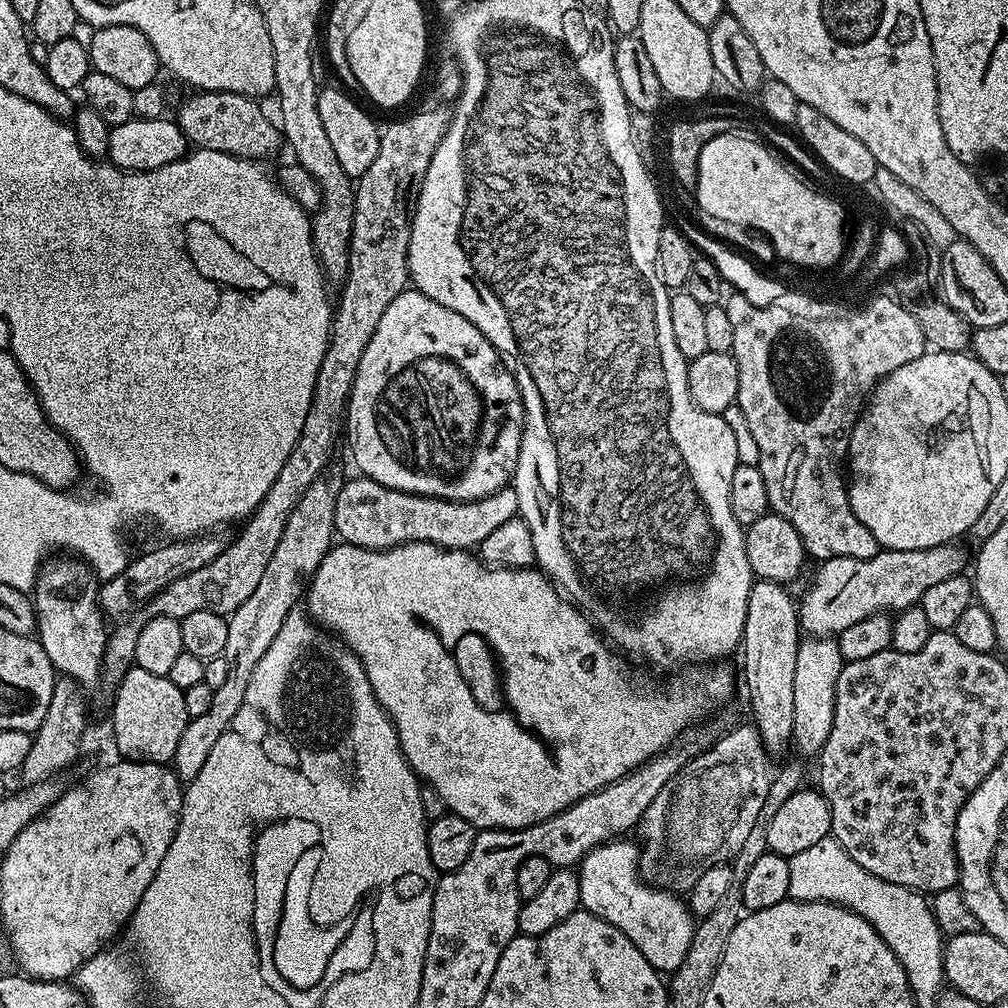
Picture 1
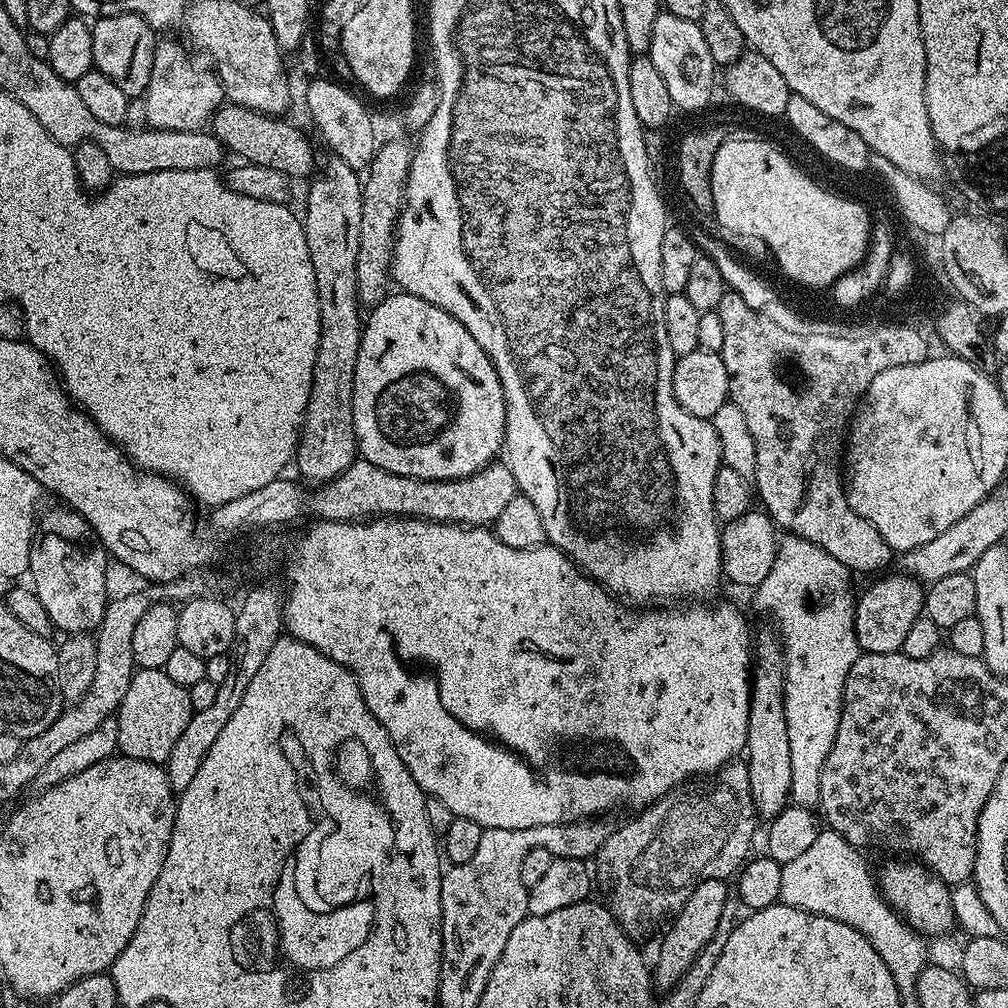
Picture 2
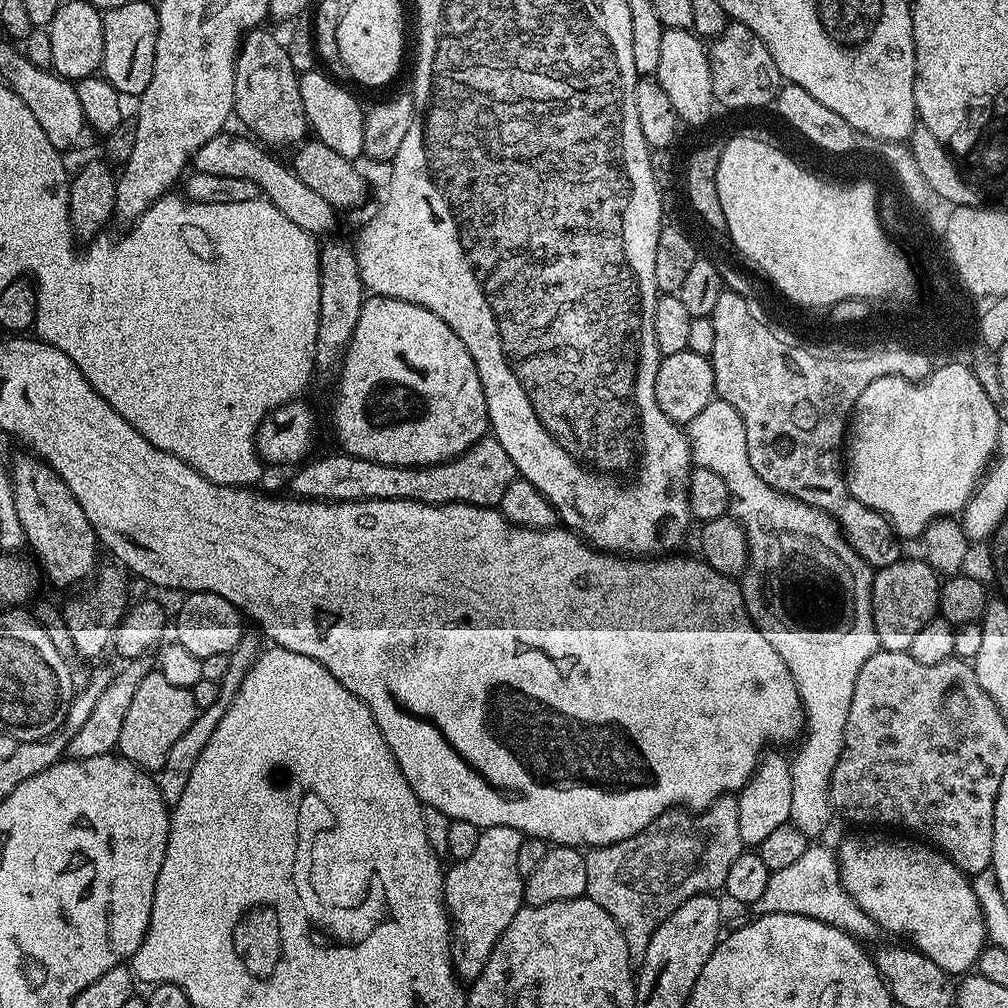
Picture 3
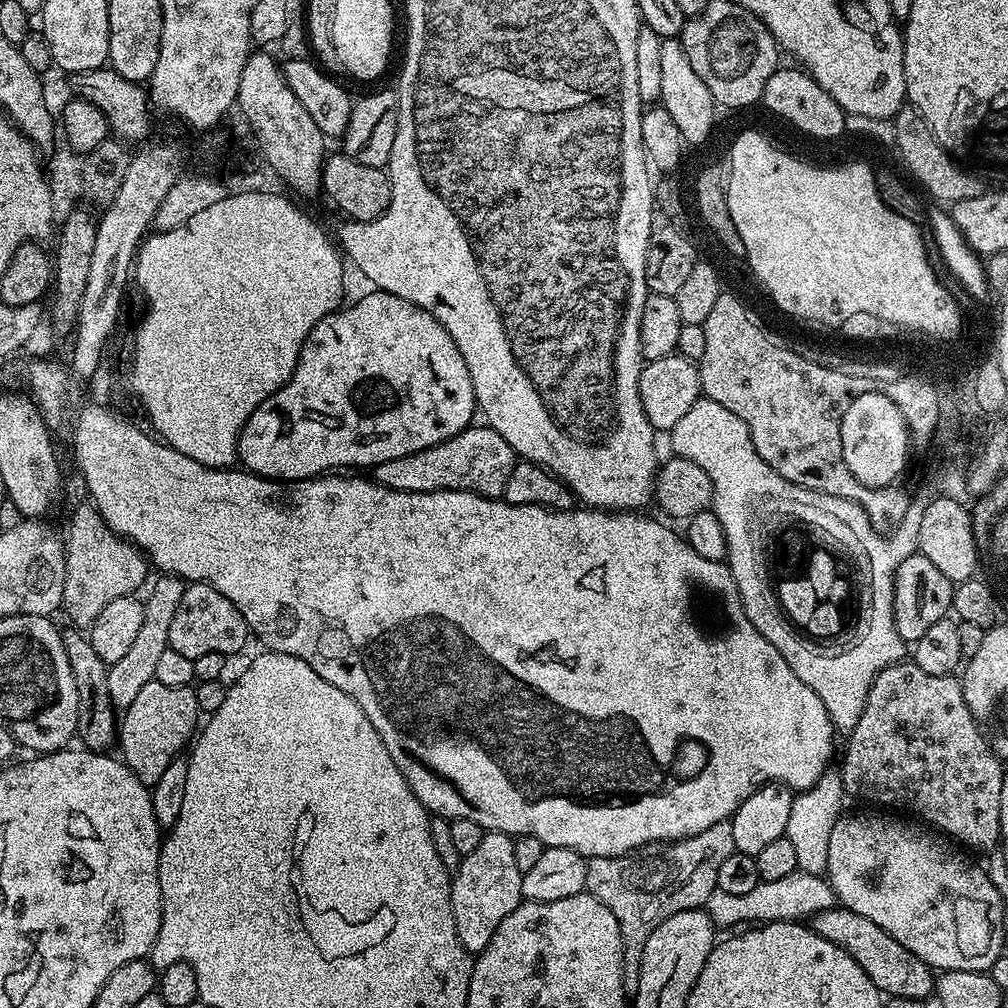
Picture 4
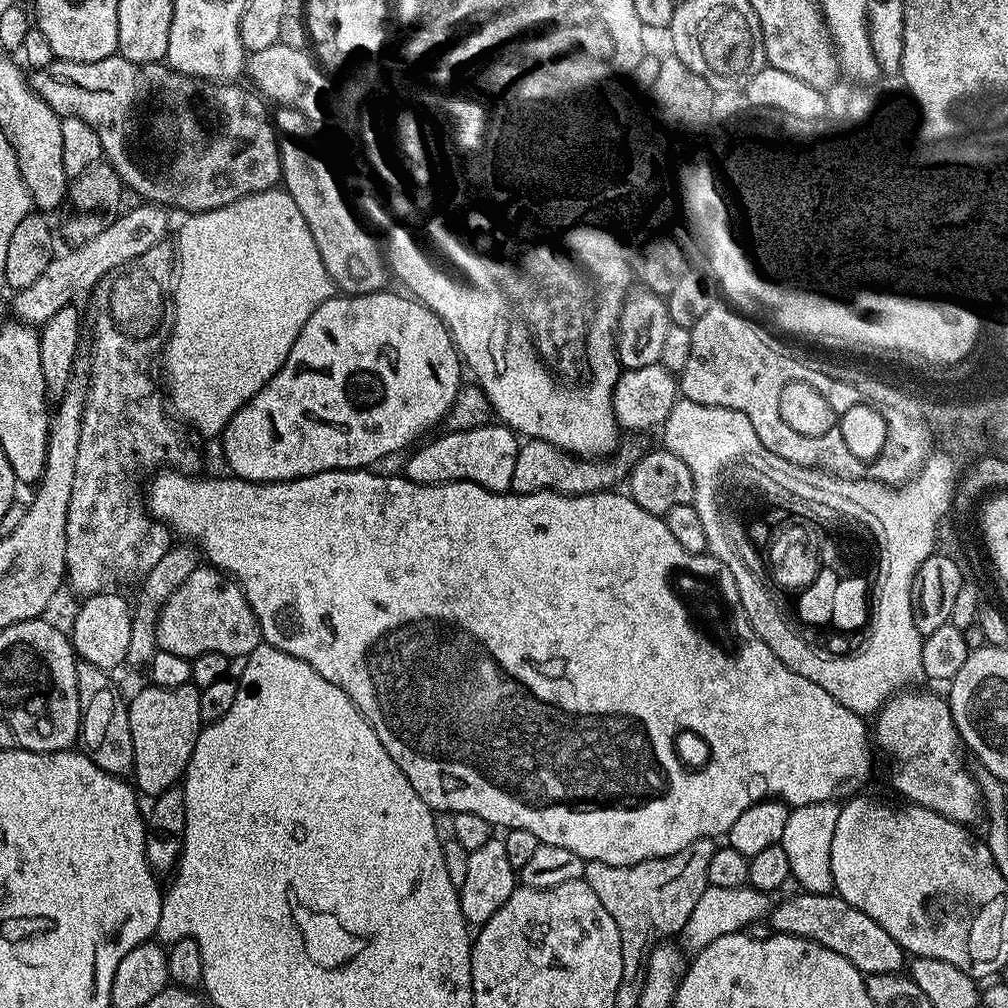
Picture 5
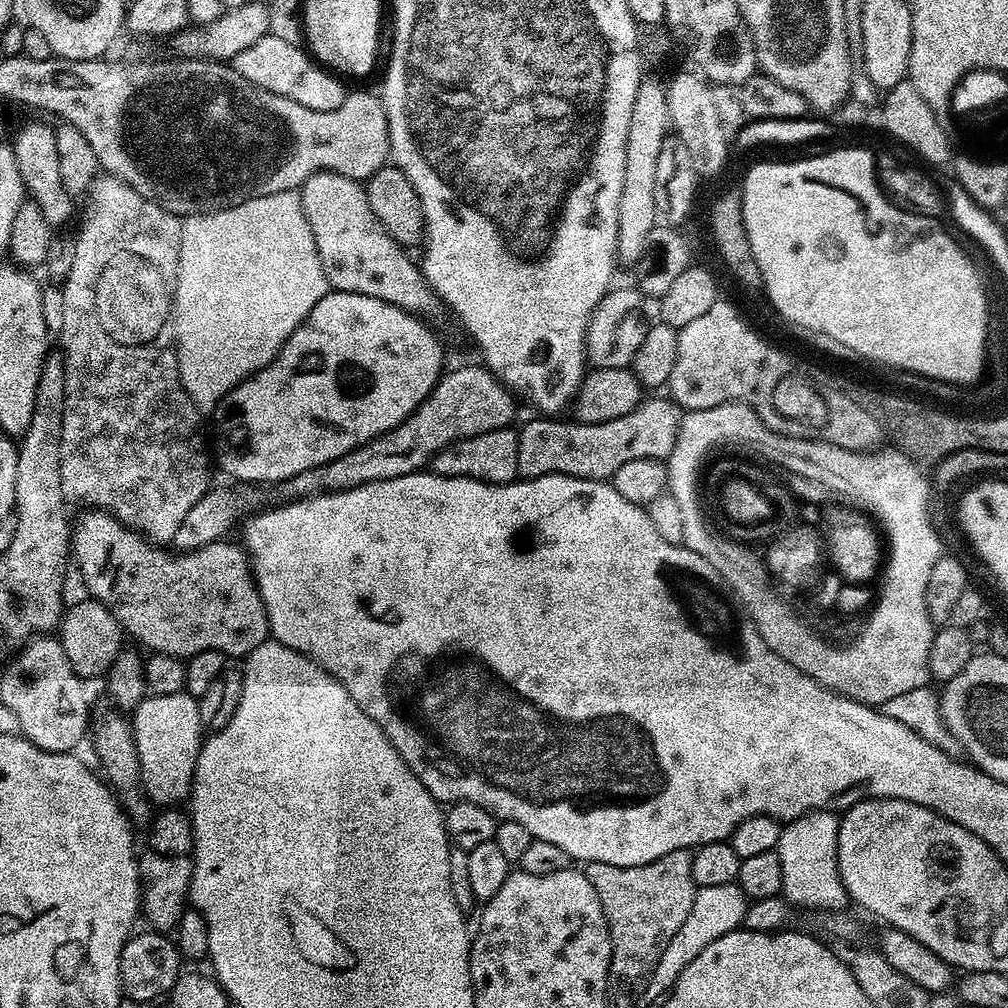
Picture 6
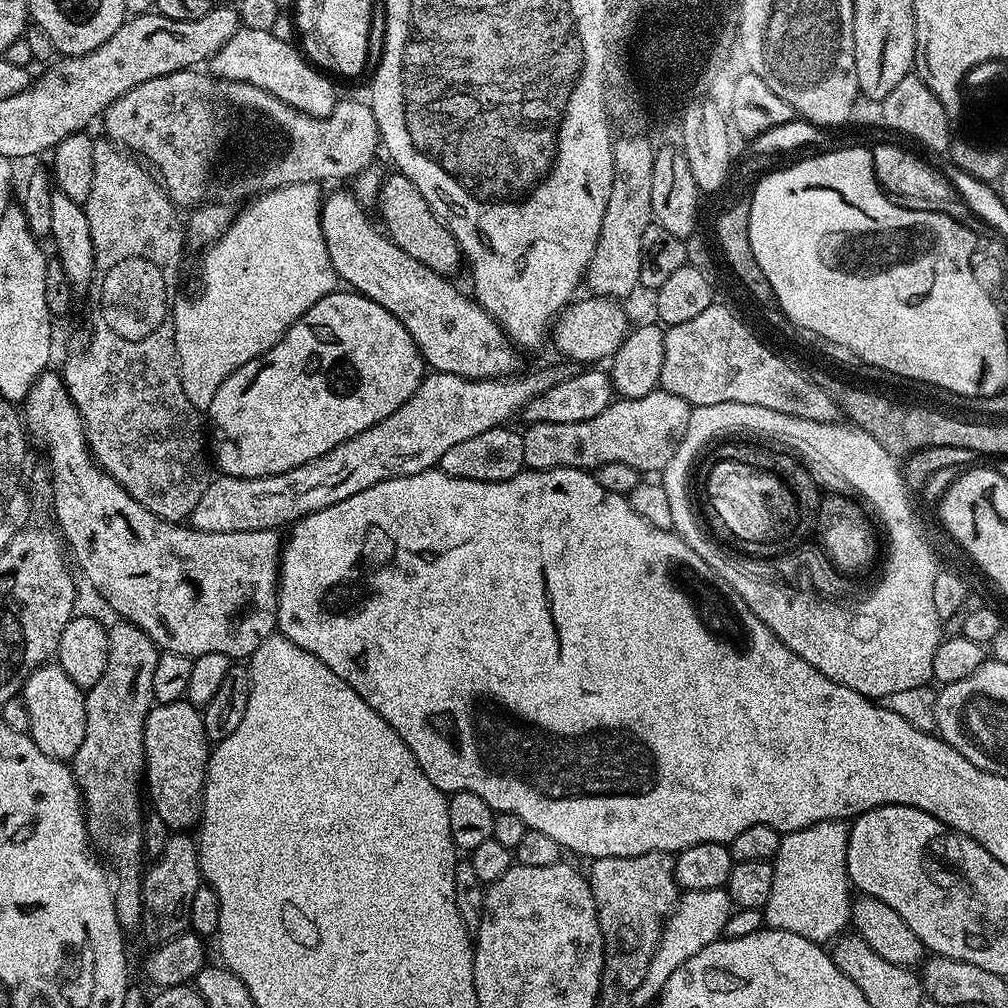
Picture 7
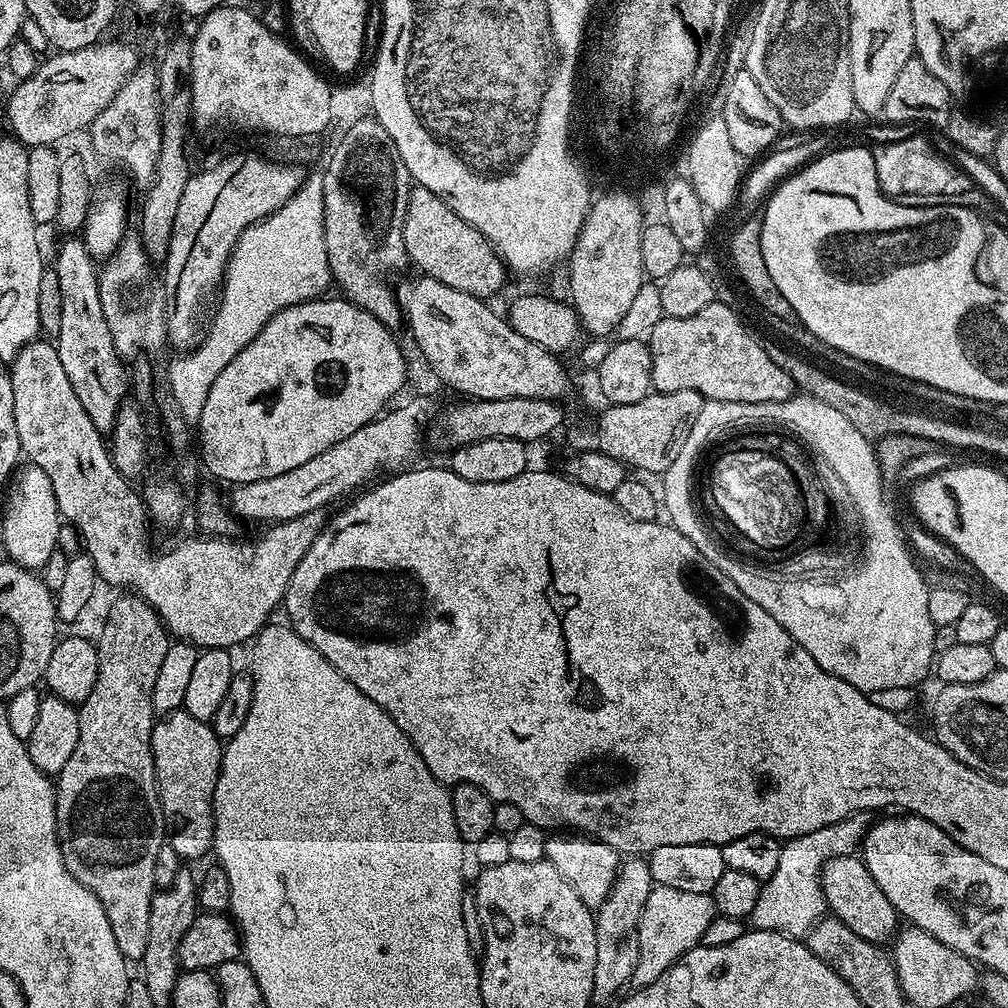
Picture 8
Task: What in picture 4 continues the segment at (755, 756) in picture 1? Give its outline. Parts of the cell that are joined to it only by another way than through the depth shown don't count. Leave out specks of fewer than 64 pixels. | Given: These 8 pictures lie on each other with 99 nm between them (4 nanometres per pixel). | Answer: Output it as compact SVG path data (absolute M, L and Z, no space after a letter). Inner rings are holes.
M725 822L710 826L710 830L702 830L702 834L688 836L685 840L653 842L624 856L593 856L588 860L587 891L591 892L594 898L598 898L598 902L602 902L606 910L610 910L610 914L614 914L618 930L622 934L625 993L635 994L638 990L640 955L646 946L646 938L650 938L652 931L662 926L662 922L666 922L670 914L707 905L712 893L717 891L718 870L722 867L722 862L726 862L726 858L730 858L730 854L735 851L734 830L731 823Z

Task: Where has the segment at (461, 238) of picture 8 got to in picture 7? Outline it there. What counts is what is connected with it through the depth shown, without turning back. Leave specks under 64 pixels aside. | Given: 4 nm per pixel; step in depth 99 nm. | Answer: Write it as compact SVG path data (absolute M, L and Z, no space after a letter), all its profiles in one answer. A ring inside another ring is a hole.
M392 172L385 177L377 196L376 208L380 210L387 235L406 254L440 275L453 275L452 272L457 270L459 264L461 267L462 257L456 240L432 212L426 198L423 198L421 192L405 175Z

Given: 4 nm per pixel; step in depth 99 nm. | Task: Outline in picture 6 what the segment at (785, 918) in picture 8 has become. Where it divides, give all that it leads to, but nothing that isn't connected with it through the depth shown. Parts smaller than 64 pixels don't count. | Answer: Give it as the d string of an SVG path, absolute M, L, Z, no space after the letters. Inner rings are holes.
M828 811L808 812L798 819L787 821L782 827L776 852L782 865L782 894L793 907L810 908L812 912L841 911L849 905L848 891L841 880L837 866L837 842L840 829L839 817Z

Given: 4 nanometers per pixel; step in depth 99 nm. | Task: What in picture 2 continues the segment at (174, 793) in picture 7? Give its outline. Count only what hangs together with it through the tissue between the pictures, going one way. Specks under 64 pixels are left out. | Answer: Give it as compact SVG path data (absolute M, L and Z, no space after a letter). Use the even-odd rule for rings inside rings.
M142 668L133 672L126 698L122 698L114 717L118 726L119 751L142 762L167 765L170 750L174 750L174 742L178 742L182 730L186 730L186 722L190 722L192 714L188 689L166 678L164 671Z

